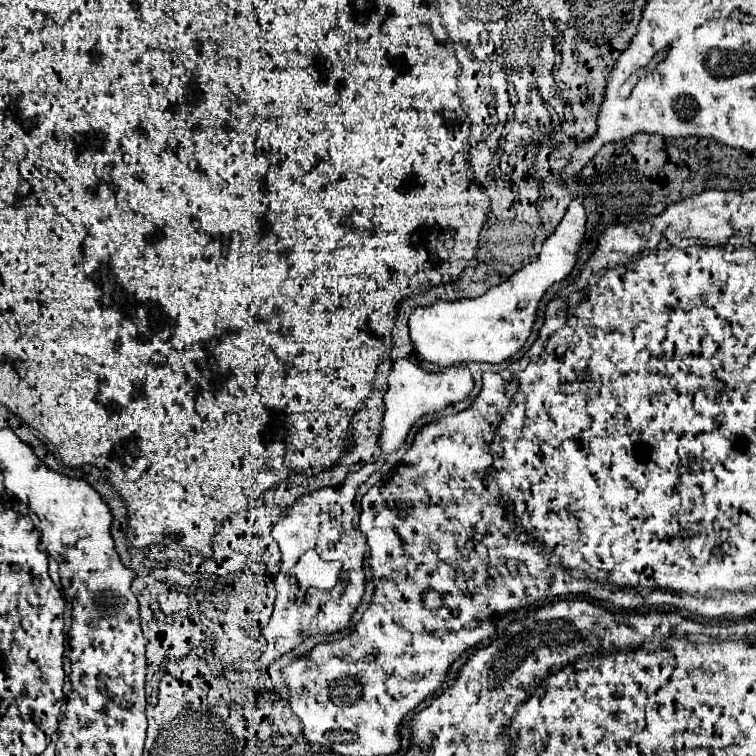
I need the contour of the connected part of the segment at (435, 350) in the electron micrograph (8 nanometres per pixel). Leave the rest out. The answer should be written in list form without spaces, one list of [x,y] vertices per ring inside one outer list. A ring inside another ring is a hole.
[[[579,192],[557,230],[545,240],[541,254],[533,264],[523,266],[509,280],[487,290],[475,300],[439,300],[433,306],[417,308],[409,318],[409,332],[415,350],[427,362],[439,364],[441,368],[465,362],[499,364],[511,358],[527,342],[535,326],[537,306],[545,292],[555,282],[565,280],[575,268],[577,254],[585,236],[585,220],[587,216],[583,208],[583,194]]]

